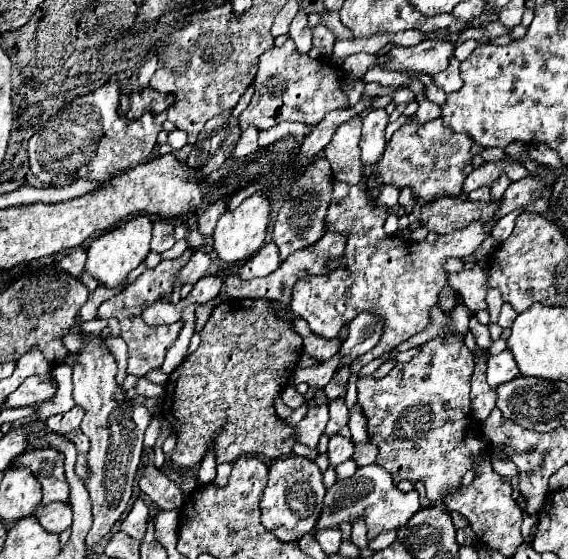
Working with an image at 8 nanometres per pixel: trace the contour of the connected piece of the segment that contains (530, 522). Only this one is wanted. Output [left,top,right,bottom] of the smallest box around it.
[522,515,536,543]

